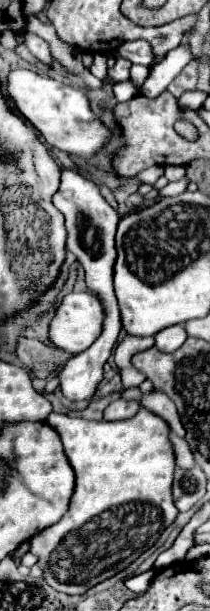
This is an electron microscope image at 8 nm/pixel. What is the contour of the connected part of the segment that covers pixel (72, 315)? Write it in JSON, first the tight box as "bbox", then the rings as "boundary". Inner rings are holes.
{"bbox":[50,291,104,353],"boundary":[[[74,291],[64,297],[50,323],[50,341],[68,351],[82,353],[102,333],[104,307],[96,293]]]}

